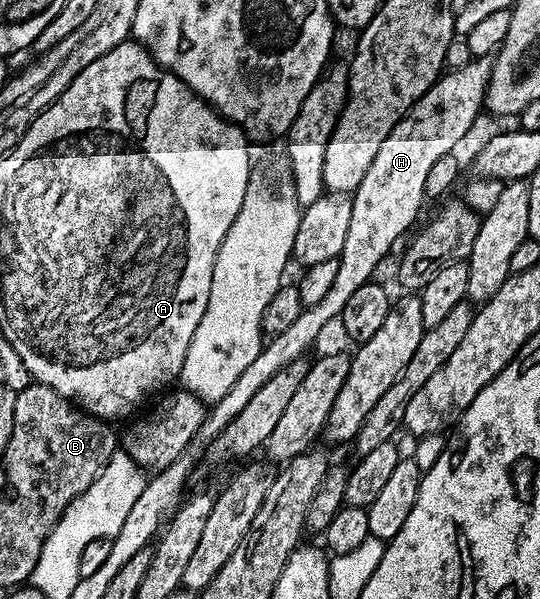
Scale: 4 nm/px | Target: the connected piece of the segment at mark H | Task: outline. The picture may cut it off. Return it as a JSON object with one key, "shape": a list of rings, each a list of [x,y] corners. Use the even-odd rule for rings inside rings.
{"shape":[[[473,57],[464,67],[451,69],[438,78],[428,91],[410,108],[404,119],[393,127],[379,153],[376,154],[360,186],[353,192],[352,217],[348,226],[347,241],[338,256],[338,266],[332,287],[324,294],[323,301],[302,310],[290,329],[271,337],[252,365],[240,374],[224,398],[209,409],[199,432],[206,442],[222,432],[224,426],[236,418],[249,399],[276,371],[307,355],[308,348],[317,340],[322,330],[341,315],[353,291],[369,283],[376,266],[391,250],[394,242],[415,222],[421,204],[425,203],[425,179],[437,159],[451,155],[471,130],[480,110],[483,111],[487,84],[491,80],[493,57]]]}

